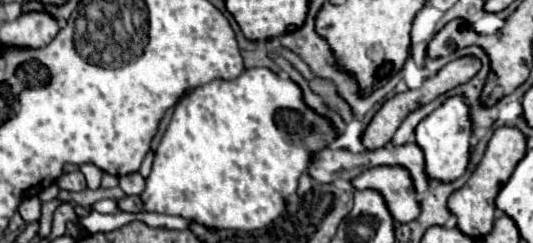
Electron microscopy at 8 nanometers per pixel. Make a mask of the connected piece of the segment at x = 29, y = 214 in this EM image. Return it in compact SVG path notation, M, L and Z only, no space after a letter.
M29 197L19 205L19 215L29 223L41 217L41 201L37 197Z

